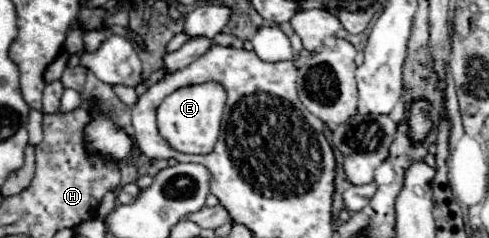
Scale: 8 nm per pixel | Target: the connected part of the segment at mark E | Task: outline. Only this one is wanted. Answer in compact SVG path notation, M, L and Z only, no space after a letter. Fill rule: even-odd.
M202 82L202 84L178 88L156 110L158 132L168 142L168 146L172 146L178 152L184 154L212 152L218 138L224 106L226 106L226 90L220 84Z

